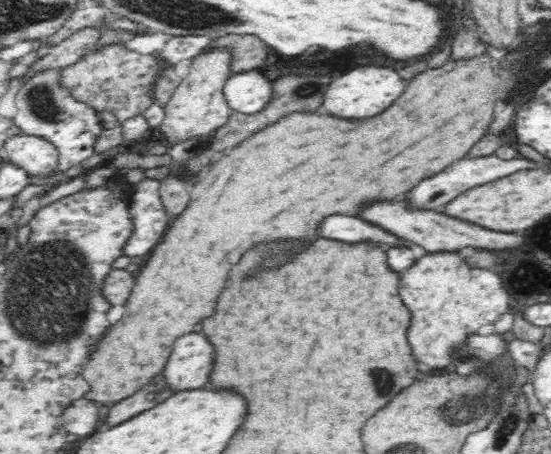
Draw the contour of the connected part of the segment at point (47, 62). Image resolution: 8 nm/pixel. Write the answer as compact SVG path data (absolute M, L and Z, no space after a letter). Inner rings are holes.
M85 26L79 32L53 45L46 55L29 66L26 77L29 77L31 73L38 72L39 69L49 69L52 67L61 69L78 62L88 52L83 46L87 44L90 48L98 47L100 36L102 36L102 32L98 33L94 31L94 27Z

